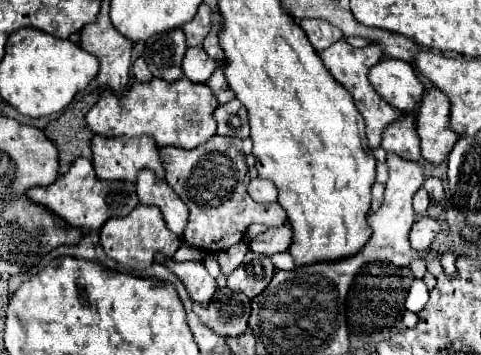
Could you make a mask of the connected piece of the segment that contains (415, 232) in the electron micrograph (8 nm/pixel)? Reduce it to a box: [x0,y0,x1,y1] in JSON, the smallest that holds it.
[410,217,440,251]

